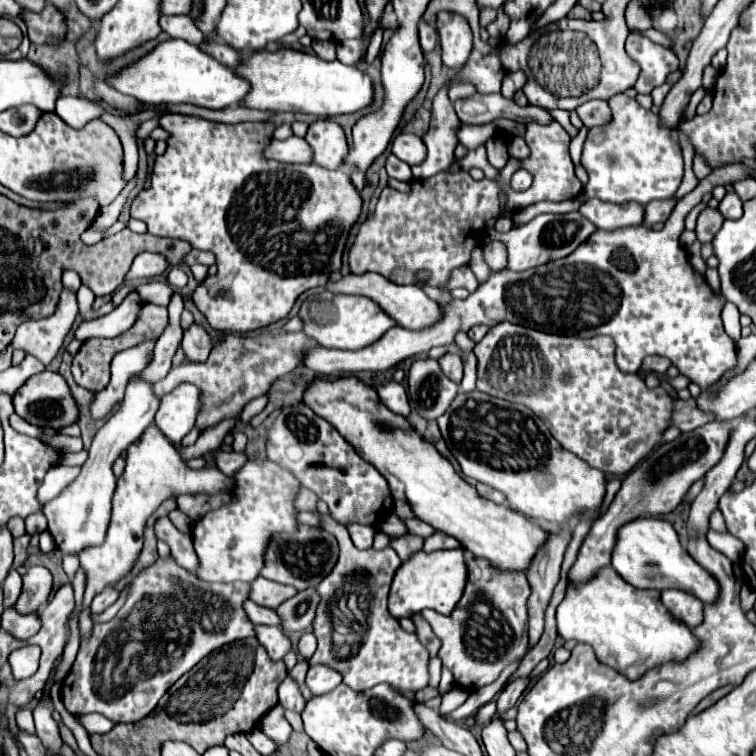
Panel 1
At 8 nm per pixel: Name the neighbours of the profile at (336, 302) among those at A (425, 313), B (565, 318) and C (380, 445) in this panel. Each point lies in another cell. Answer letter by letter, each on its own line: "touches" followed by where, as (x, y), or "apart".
A: touches (368, 298)
B: touches (359, 348)
C: apart

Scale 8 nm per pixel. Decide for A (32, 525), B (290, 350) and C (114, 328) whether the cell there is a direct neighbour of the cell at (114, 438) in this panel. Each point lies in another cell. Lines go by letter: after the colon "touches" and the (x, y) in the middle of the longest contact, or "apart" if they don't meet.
A: touches (46, 518)
B: touches (154, 392)
C: apart

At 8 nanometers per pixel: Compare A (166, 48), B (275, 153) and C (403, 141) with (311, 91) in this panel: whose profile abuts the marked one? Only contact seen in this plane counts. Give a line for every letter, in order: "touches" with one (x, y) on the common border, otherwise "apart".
A: touches (248, 82)
B: apart
C: apart

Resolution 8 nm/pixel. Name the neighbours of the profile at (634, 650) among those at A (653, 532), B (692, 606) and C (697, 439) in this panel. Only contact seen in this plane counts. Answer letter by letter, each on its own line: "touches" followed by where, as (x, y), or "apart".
A: touches (630, 583)
B: touches (672, 613)
C: touches (592, 579)

